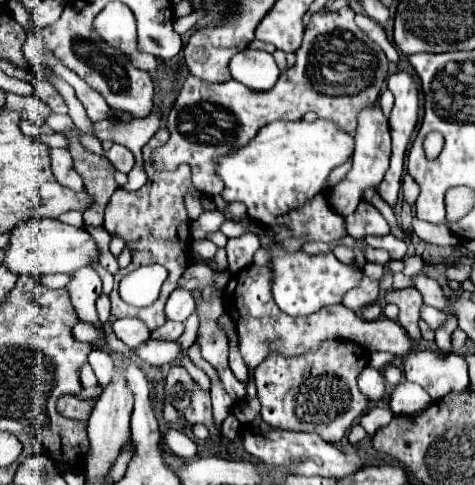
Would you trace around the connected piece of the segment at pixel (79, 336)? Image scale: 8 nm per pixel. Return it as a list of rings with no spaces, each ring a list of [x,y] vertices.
[[[78,322],[78,324],[72,328],[72,336],[74,336],[76,340],[82,340],[82,342],[90,342],[90,340],[94,338],[94,334],[96,334],[96,338],[102,342],[102,346],[104,346],[104,336],[102,336],[102,332],[100,332],[100,330],[94,330],[90,324]]]

